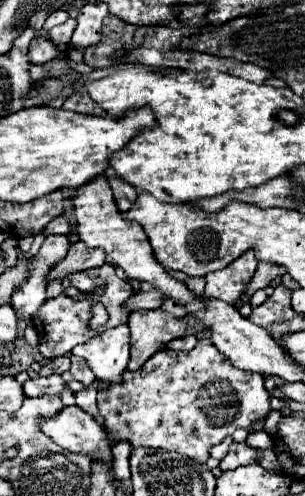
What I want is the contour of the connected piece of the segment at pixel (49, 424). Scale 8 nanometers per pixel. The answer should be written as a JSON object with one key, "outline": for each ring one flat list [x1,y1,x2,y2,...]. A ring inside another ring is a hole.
{"outline":[[64,406,60,414,40,418,38,424,40,430,44,430,64,450,82,452,90,458,100,458,104,462,112,460,104,428,98,426,96,420,88,416,82,408]]}

